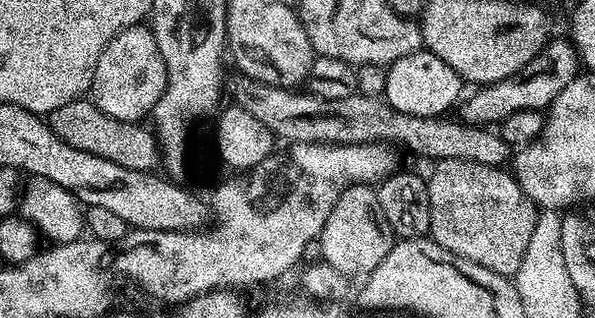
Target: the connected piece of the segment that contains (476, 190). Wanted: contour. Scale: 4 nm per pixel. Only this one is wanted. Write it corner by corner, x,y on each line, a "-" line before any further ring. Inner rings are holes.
442,159
435,164
432,175
427,176
430,193
430,238
442,249
454,253
458,257
466,257
466,261
474,261
474,265
482,265
499,275
514,277
522,265
522,257
526,257
526,248
530,246
530,237
534,233
538,208
530,196
520,188
515,174
504,167
478,165
478,161
462,161
461,159

